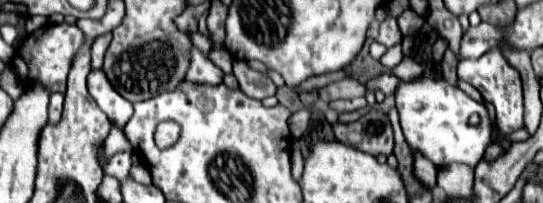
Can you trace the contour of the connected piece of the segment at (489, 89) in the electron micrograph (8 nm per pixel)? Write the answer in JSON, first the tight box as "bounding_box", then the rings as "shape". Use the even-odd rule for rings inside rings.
{"bounding_box":[458,50,524,136],"shape":[[[490,50],[488,54],[480,56],[478,60],[460,60],[458,64],[458,78],[470,82],[484,100],[488,100],[495,108],[496,126],[498,131],[508,136],[520,128],[524,128],[524,116],[522,116],[522,80],[520,74],[508,66],[506,58],[502,56],[500,50]]]}

